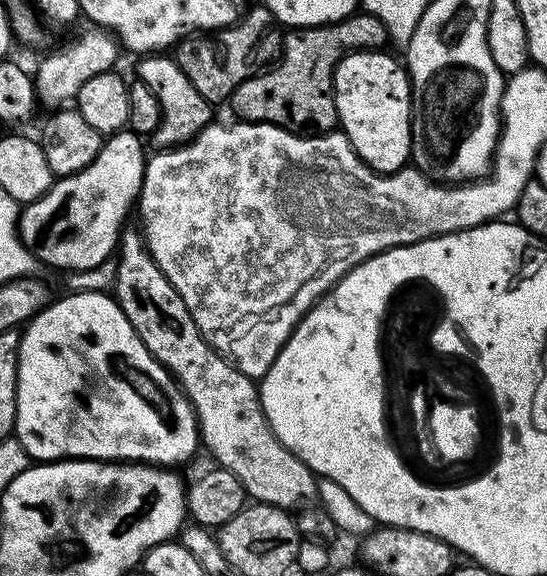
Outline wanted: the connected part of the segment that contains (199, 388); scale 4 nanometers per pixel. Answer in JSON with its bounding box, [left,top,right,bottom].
[112,229,318,512]

